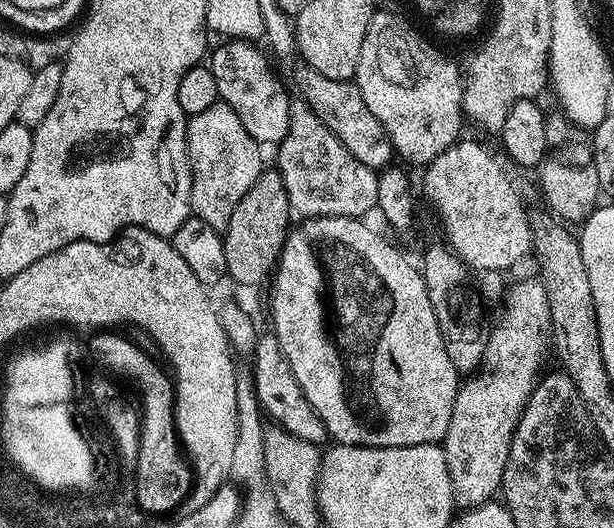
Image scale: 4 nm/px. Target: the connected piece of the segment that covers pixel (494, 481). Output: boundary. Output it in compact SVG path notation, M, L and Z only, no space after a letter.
M539 279L520 281L503 294L504 306L500 309L500 318L491 326L484 361L479 369L461 384L454 399L454 411L450 415L450 427L446 431L442 448L450 471L452 486L456 492L456 504L460 507L485 505L501 492L506 471L506 459L510 459L512 436L514 436L520 416L528 406L538 378L545 372L548 361L548 348L554 345L554 330L548 295L544 282Z

